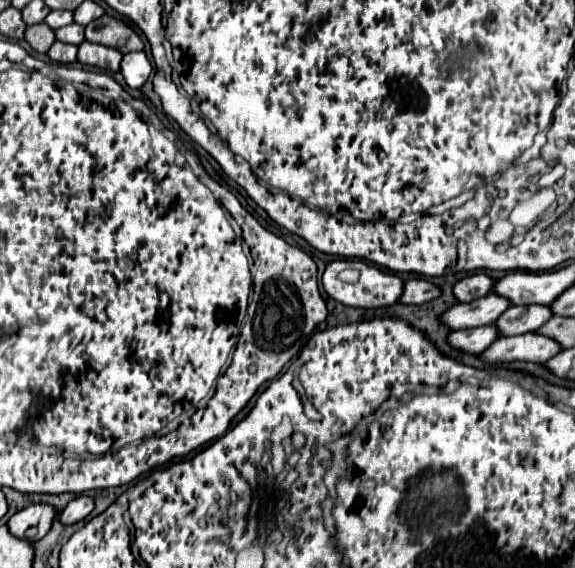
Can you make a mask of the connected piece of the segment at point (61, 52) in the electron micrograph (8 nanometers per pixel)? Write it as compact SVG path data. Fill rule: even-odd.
M56 40L52 44L52 48L48 50L48 56L50 56L50 60L60 62L60 64L72 64L72 62L76 62L76 52L78 52L78 46Z

